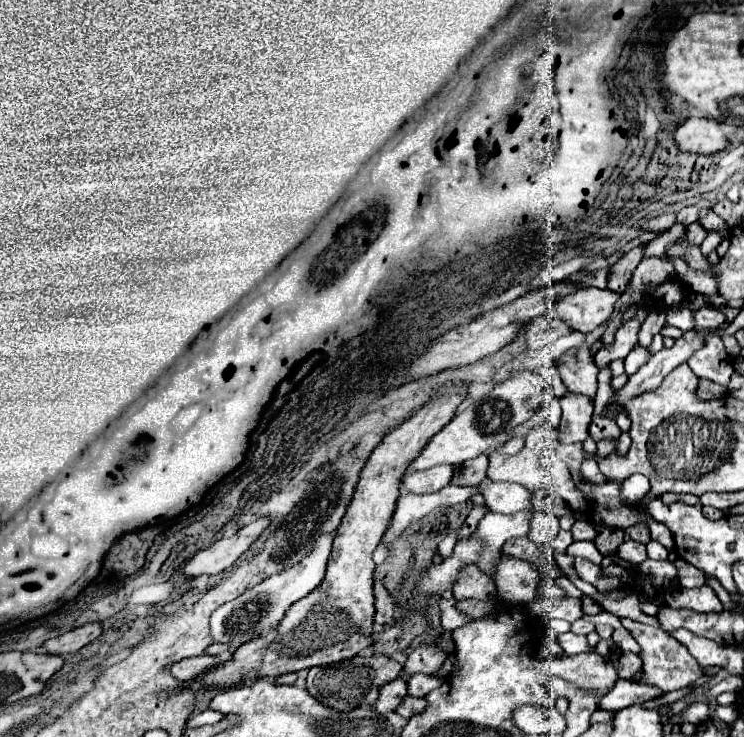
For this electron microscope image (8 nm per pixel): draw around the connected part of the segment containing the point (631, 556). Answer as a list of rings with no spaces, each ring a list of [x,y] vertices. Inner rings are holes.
[[[631,539],[619,545],[619,549],[617,549],[617,555],[619,555],[623,561],[627,561],[627,563],[633,563],[633,565],[637,565],[637,563],[643,563],[643,561],[647,559],[645,545],[641,545],[641,543],[637,543],[637,541],[631,541]]]

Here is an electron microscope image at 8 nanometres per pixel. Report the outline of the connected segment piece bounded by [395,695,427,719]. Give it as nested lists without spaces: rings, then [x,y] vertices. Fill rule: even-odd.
[[[405,695],[403,697],[403,701],[401,701],[401,705],[395,709],[399,715],[403,715],[405,719],[409,719],[409,717],[413,717],[413,715],[417,715],[419,711],[423,711],[425,709],[425,701],[423,699],[417,699],[417,697],[411,697],[411,695]]]

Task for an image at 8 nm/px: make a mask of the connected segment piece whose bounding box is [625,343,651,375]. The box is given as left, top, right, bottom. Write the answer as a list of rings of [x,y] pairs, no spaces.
[[[637,343],[637,345],[635,345],[635,351],[625,357],[625,371],[627,371],[629,375],[633,375],[639,367],[643,367],[643,363],[645,363],[649,357],[651,357],[649,349]]]

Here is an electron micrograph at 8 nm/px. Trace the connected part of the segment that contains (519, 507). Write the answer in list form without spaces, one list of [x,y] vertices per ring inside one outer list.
[[[479,483],[479,493],[485,497],[485,505],[495,513],[517,513],[531,509],[531,491],[517,483]]]

